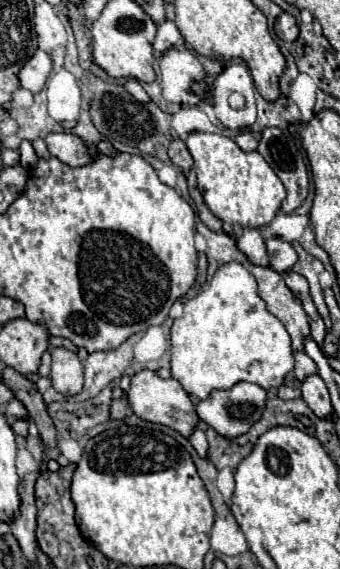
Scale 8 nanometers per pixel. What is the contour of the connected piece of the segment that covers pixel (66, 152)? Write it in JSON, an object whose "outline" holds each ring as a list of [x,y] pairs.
{"outline":[[[72,132],[48,134],[44,142],[46,142],[52,156],[56,156],[60,162],[64,162],[72,168],[92,164],[100,156],[96,146],[88,146],[80,136],[76,136]]]}

